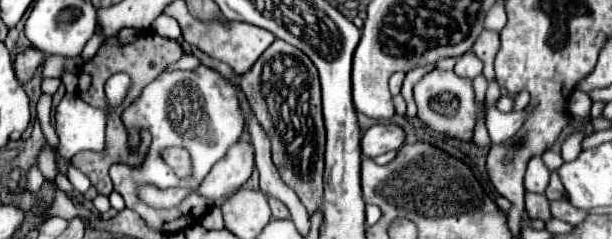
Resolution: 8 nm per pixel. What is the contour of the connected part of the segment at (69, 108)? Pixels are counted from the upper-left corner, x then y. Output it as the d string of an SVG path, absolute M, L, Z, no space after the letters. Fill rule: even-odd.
M66 94L56 108L54 120L58 154L62 158L70 160L76 152L104 148L106 114L86 104L80 96ZM92 124L96 124L96 128L92 128ZM92 136L96 136L96 140L92 140Z

